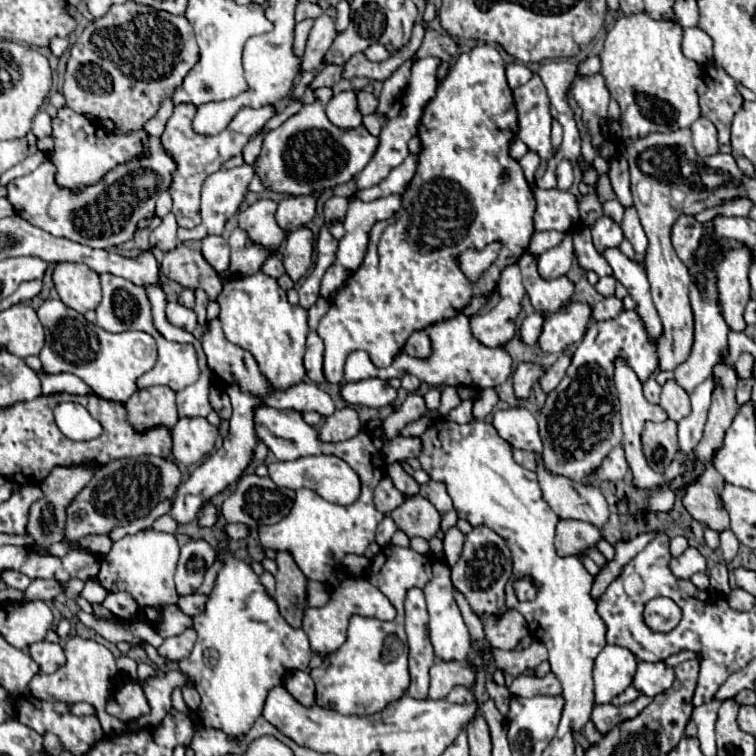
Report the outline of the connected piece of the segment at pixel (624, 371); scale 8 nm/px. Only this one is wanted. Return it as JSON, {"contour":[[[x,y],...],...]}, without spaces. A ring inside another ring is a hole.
{"contour":[[[614,359],[614,383],[618,389],[618,399],[620,399],[620,415],[622,415],[622,431],[624,431],[622,447],[626,451],[626,461],[634,473],[634,485],[642,487],[642,489],[644,487],[656,487],[662,483],[662,475],[654,475],[654,471],[648,467],[646,457],[642,453],[642,445],[640,445],[640,433],[642,433],[646,421],[664,421],[668,417],[658,405],[652,405],[644,399],[642,383],[636,377],[636,373],[632,371],[632,367],[628,367],[628,363],[624,363],[624,359]]]}

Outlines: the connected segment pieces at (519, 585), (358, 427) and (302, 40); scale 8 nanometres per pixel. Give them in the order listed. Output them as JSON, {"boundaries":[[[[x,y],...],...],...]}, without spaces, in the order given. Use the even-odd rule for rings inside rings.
{"boundaries":[[[[528,577],[516,579],[516,597],[520,601],[532,601],[536,597],[536,583],[532,583]]],[[[342,407],[342,409],[336,409],[330,417],[326,417],[318,435],[322,441],[336,443],[336,441],[352,439],[360,431],[362,431],[362,421],[358,413],[352,407]]],[[[305,19],[300,23],[296,23],[294,32],[294,53],[296,55],[304,55],[304,45],[306,45],[308,33],[310,33],[313,25],[313,19]]]]}

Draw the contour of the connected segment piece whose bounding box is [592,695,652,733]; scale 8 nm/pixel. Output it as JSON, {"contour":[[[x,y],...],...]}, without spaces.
{"contour":[[[640,695],[636,701],[626,703],[626,705],[612,705],[612,703],[594,705],[594,709],[592,709],[592,721],[594,721],[594,725],[596,725],[596,729],[600,733],[608,733],[618,723],[636,717],[650,701],[652,701],[652,697]]]}

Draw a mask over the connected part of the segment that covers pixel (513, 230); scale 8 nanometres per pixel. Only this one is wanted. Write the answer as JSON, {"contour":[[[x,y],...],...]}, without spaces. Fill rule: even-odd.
{"contour":[[[476,45],[468,53],[458,55],[458,59],[450,65],[446,77],[438,81],[436,95],[426,105],[426,117],[420,119],[418,137],[422,141],[422,149],[418,153],[416,175],[402,195],[404,213],[400,213],[398,219],[386,219],[374,225],[362,265],[348,277],[340,291],[330,295],[330,309],[318,323],[318,335],[322,337],[326,347],[326,381],[342,383],[344,361],[356,349],[366,351],[376,367],[388,367],[394,355],[400,353],[412,331],[450,319],[462,313],[462,307],[468,307],[470,299],[474,299],[476,295],[484,297],[492,293],[502,269],[516,263],[520,255],[524,255],[534,235],[532,217],[536,201],[524,179],[522,167],[508,153],[510,141],[518,131],[518,119],[512,89],[506,83],[504,65],[506,63],[496,47]],[[492,241],[502,241],[498,259],[478,283],[468,283],[468,279],[452,259],[470,247],[484,249]]]}

